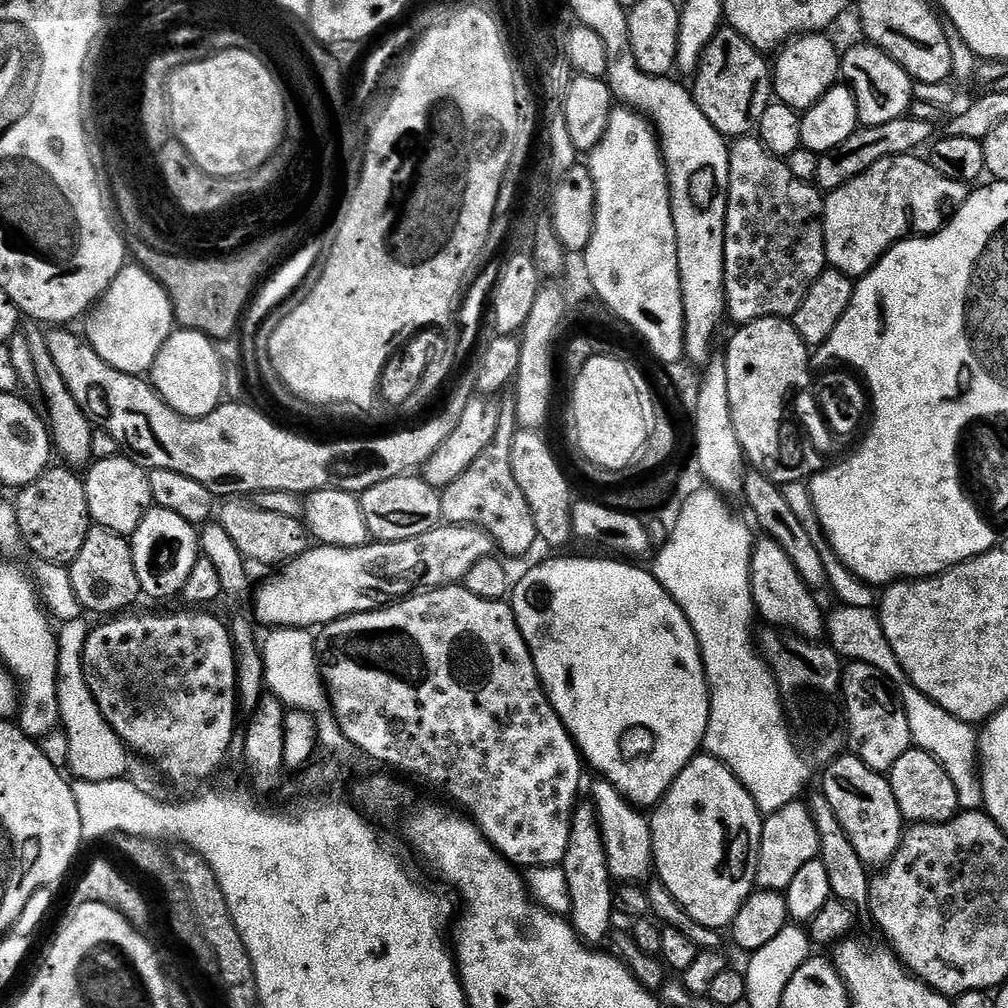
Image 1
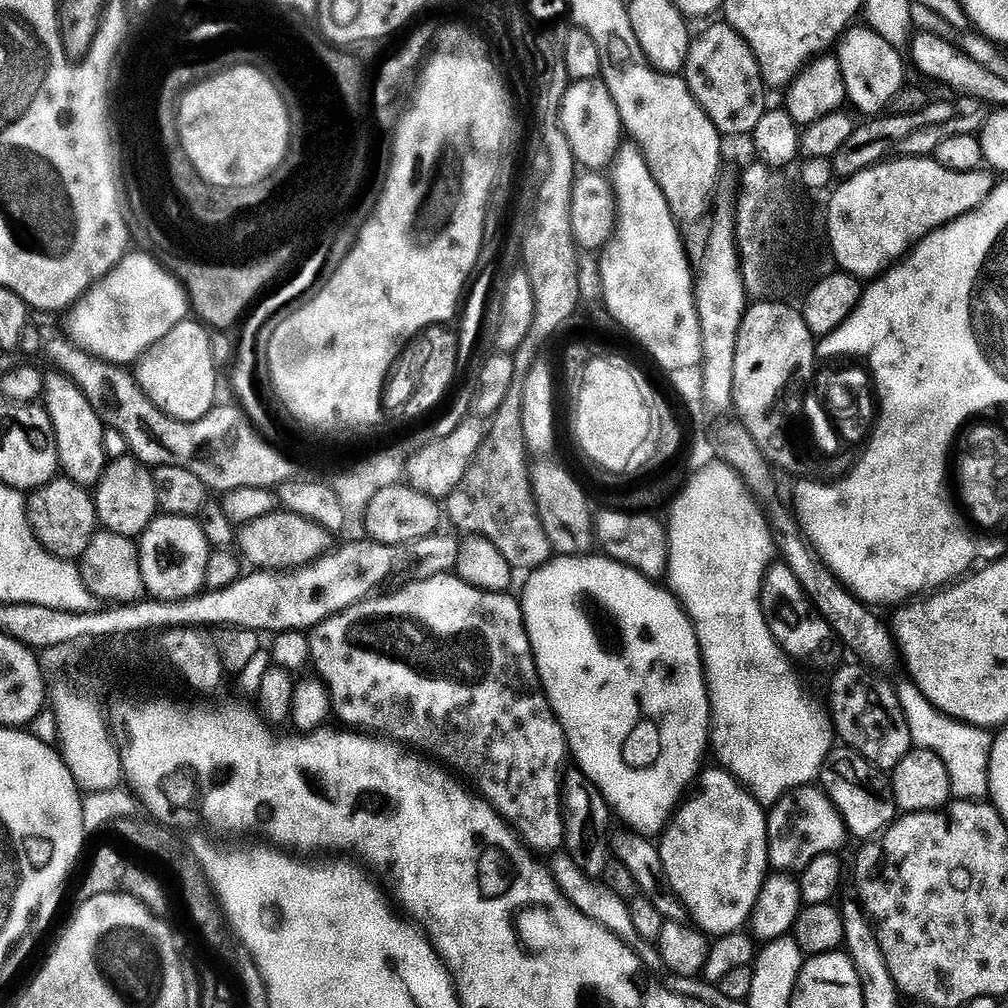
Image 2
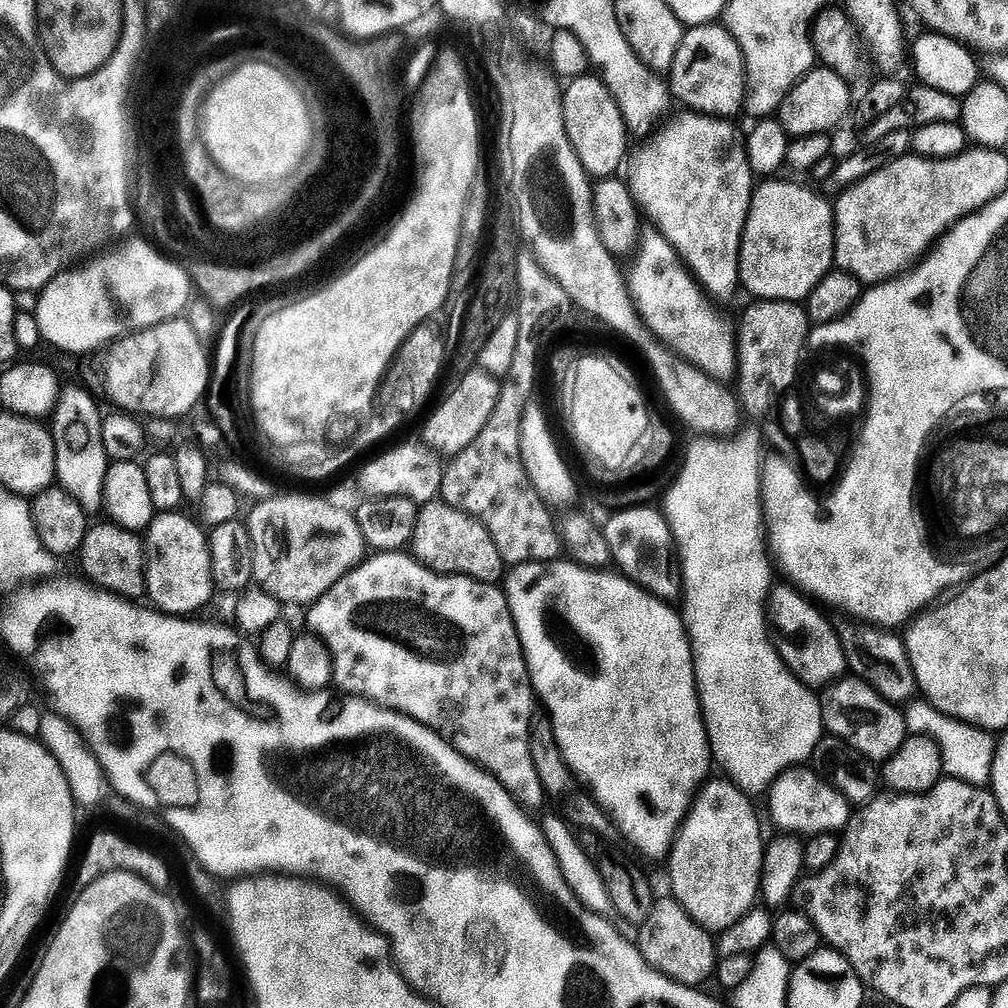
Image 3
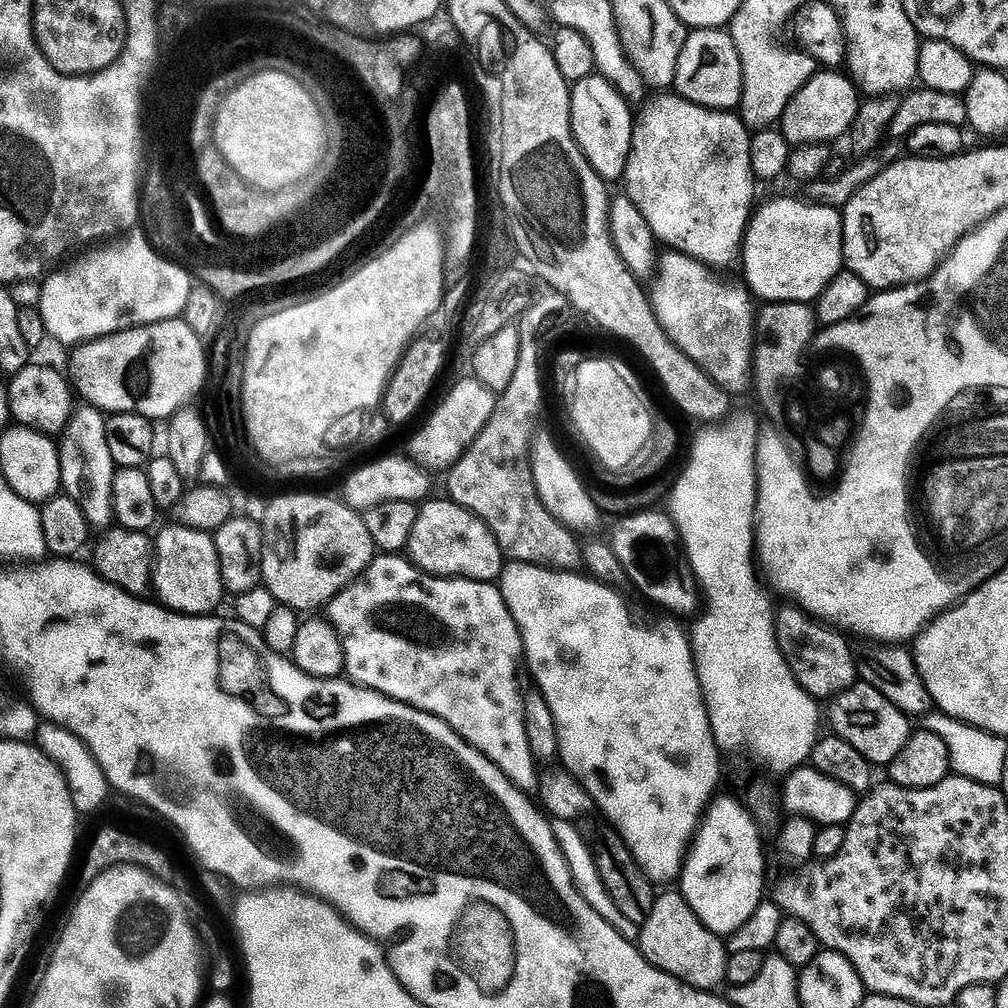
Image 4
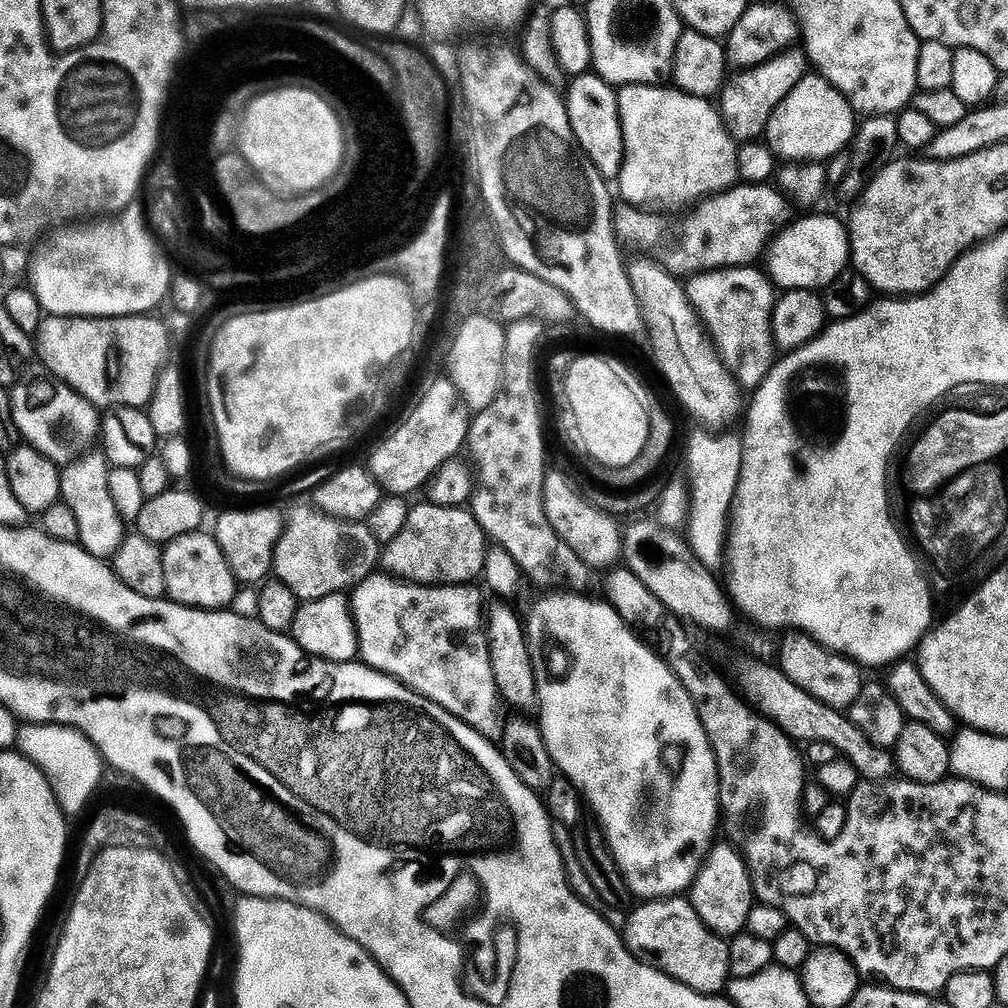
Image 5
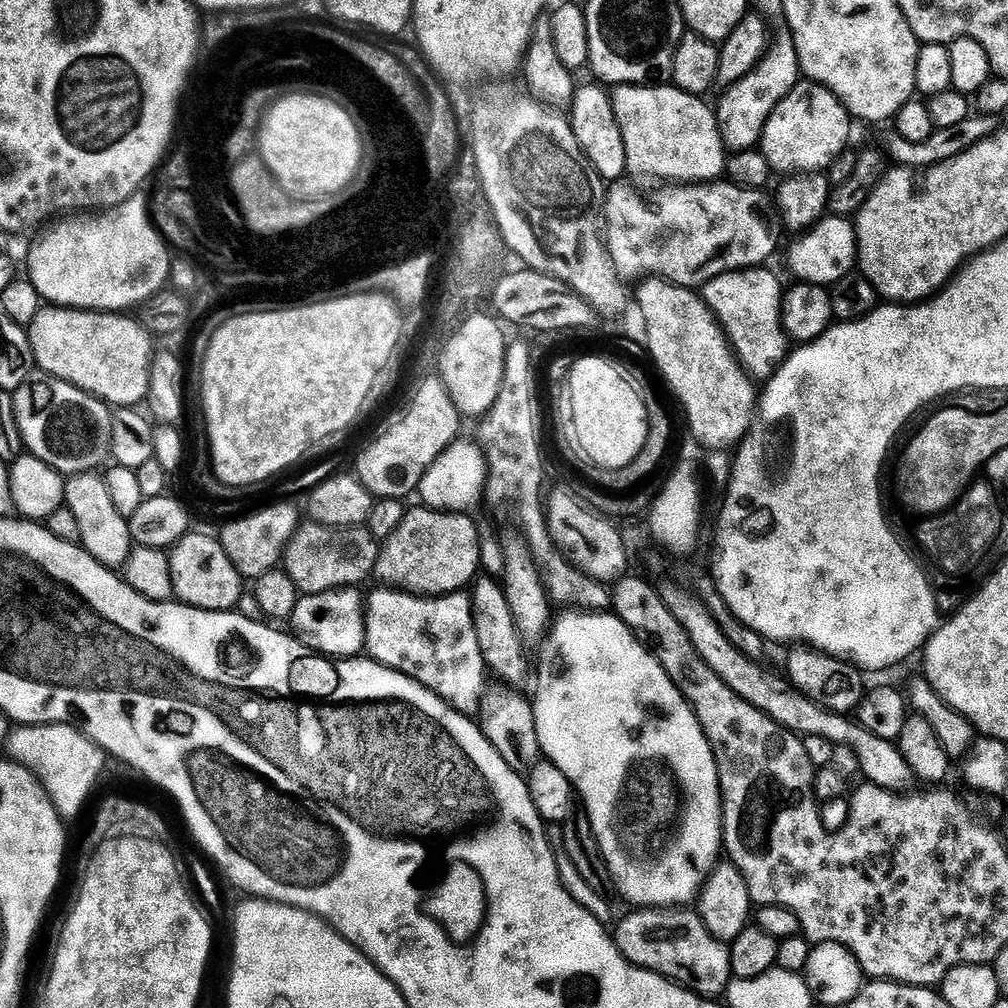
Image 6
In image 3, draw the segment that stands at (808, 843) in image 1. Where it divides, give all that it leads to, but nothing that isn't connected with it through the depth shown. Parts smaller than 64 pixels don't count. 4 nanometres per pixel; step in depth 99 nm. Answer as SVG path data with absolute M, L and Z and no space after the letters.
M810 768L788 769L772 785L766 796L767 800L773 822L784 831L781 833L792 838L843 833L849 827L848 819L853 812L846 797L819 773L816 775L810 771Z

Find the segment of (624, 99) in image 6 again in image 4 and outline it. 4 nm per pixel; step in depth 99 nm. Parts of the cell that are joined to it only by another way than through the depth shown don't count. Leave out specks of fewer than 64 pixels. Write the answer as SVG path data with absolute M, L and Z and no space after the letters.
M675 94L657 96L660 97L653 104L638 112L631 125L632 149L624 171L623 187L628 187L625 188L627 196L638 206L661 245L669 244L669 249L707 264L713 270L721 270L735 260L737 263L754 212L752 199L758 184L750 166L750 129L731 111L703 108Z

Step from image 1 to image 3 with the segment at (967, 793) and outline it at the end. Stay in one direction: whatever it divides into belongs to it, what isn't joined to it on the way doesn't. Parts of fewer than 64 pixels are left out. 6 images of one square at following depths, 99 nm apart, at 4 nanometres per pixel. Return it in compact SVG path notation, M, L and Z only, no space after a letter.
M925 700L913 701L905 711L905 720L911 735L930 736L940 745L944 770L951 779L977 787L983 787L991 781L996 742L990 732L944 716Z

